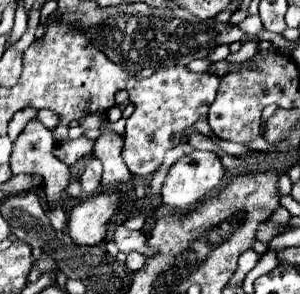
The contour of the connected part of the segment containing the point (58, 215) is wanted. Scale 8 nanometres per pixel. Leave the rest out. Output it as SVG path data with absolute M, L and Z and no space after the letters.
M56 207L56 209L48 209L46 215L50 217L52 227L54 227L56 231L62 231L62 229L66 227L66 215L64 215L64 211L62 211L60 207Z

